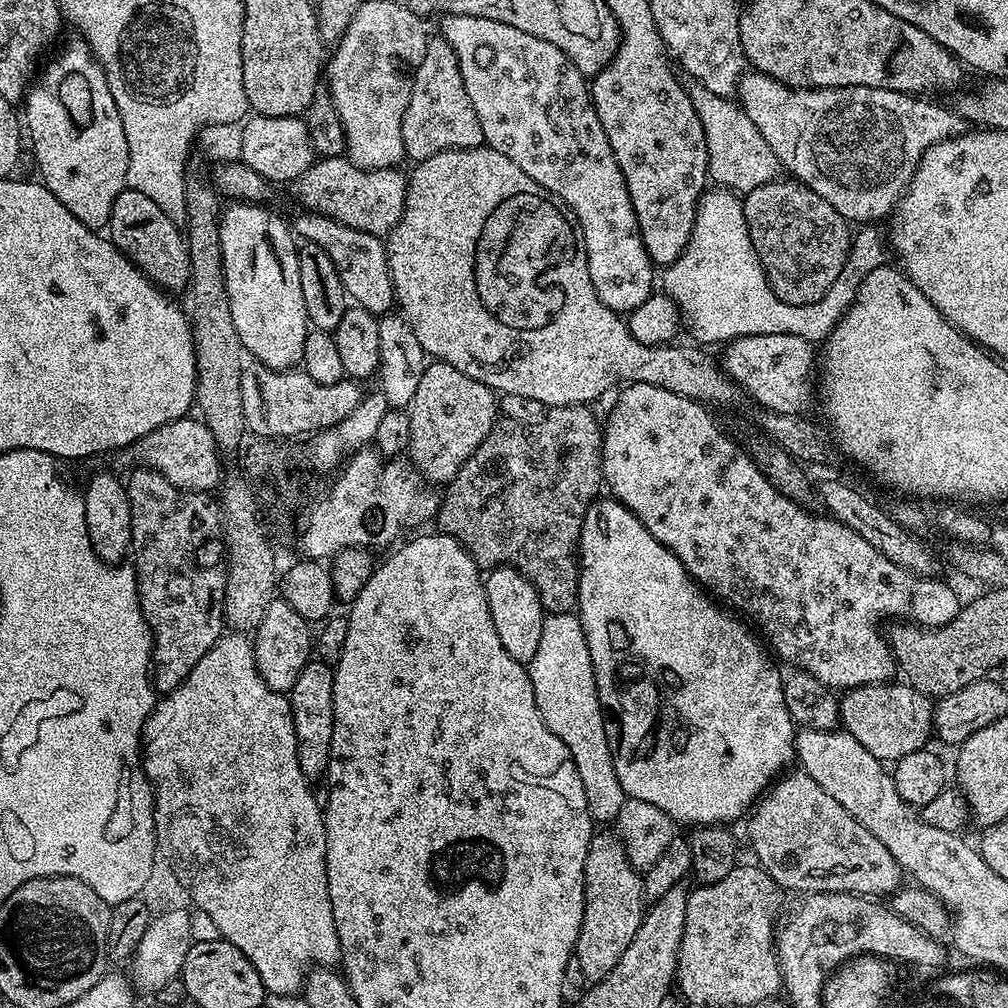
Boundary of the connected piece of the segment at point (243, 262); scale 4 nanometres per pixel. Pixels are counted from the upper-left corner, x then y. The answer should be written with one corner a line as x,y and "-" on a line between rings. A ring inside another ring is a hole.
232,202
223,209
220,217
220,241
222,242
222,262
224,263
224,277
226,278
226,290
230,298
230,314
234,314
234,327
238,330
238,338
242,338
242,346
245,353
255,363
265,364
275,372
286,372
295,369
300,364
302,350
306,346
306,338
310,331
308,315
306,314
306,298
302,298
302,277
298,274
298,240
293,229
276,212
271,212
271,207
263,204
250,204
247,202

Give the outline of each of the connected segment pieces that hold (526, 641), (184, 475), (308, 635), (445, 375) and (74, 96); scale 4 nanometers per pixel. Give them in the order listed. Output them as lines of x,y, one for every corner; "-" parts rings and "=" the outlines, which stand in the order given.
505,566
493,568
484,576
484,593
490,606
490,618
494,618
494,630
498,630
498,639
502,641
506,654
510,654
510,658
514,658
522,665
531,664
534,654
538,651
538,641
542,639
542,626
546,615
540,595
536,593
536,587
516,568
=
192,419
172,420
168,424
158,426
158,430
140,439
135,445
134,452
140,455
139,463
143,467
155,468
179,488
185,488
187,492
211,493
222,480
222,453
216,447
214,434
210,434
203,419
=
275,598
255,629
252,649
256,665
266,686
275,692
291,693
294,682
298,682
298,674
302,674
309,660
313,659
314,632
308,628
311,628
309,621
304,620
294,606
290,606
283,598
=
432,362
425,367
422,382
418,382
418,391
408,403
407,414
410,418
410,442
406,456
423,479
436,486
447,486
458,474
458,470
482,446
490,430
498,423
498,396
482,382
454,370
454,366
=
75,39
70,41
68,48
62,49
48,65
45,63
42,71
35,77
34,83
29,87
22,101
22,107
24,107
24,112
22,108
22,120
26,125
27,139
28,136
32,139
32,152
36,155
36,168
40,171
39,179
50,190
50,194
54,194
54,198
58,198
58,202
62,202
62,206
66,206
66,210
70,210
70,214
74,214
74,218
78,218
78,222
82,222
88,228
100,230
107,225
114,210
114,202
118,198
118,194
122,194
126,187
126,170
130,166
130,150
126,146
126,130
122,130
122,118
118,114
118,106
114,106
114,94
110,94
106,74
100,63
92,57
92,50
85,40

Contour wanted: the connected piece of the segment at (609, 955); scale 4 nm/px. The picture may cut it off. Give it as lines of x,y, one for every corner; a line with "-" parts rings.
597,831
592,837
584,867
584,913
574,949
575,967
580,967
588,982
606,978
618,958
634,942
646,911
641,873
630,862
619,835

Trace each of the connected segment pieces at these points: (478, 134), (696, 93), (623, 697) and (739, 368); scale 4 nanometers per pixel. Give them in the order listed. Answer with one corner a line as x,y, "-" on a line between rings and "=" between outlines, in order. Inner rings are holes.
442,38
429,39
422,66
418,66
416,71
410,90
410,106
406,106
406,114
402,118
402,142
405,157
409,161
412,159
412,162
425,160
451,148
479,148
484,144
482,126
478,122
474,106
470,103
470,94
466,94
466,82
462,82
456,52
450,46
450,42
=
695,82
689,83
687,89
690,102
694,102
698,122
702,122
702,130
706,134
708,171
713,185
726,188
729,192
743,194
758,190
758,186
781,175
780,159
774,154
774,150
770,150
770,142
762,138
758,126
750,122
750,118
735,99
710,94
706,86
=
597,498
592,501
592,505
586,510
586,518
582,522
582,534
580,535
580,546
578,549
578,563
580,566
580,590
578,593
578,615
580,617
580,625
586,634
586,642
590,646
590,660
594,666
594,678
598,686
598,698
600,704
604,707
606,723
608,725
608,741
610,742
610,750
614,758
614,774
618,774
618,782
622,782
622,790
625,797
633,800
641,800
642,802
650,802
654,806
658,806
658,810
664,810
673,822
683,826
728,826
736,820
740,815
743,817
759,801
760,797
768,791
770,785
789,767
788,763
793,763
796,754
796,733
797,725
792,723
792,715
790,710
786,710
786,698
784,697
784,682
782,672
779,672
774,665
768,661
769,653
760,649
761,641
751,636
738,621
735,615
727,616
723,612
725,609
701,585
692,579
692,575
686,570
686,566
682,566
682,562
677,558
671,550
666,546
662,546
662,542
658,542
654,538
654,534
650,534
650,530
646,530
646,526
642,526
642,522
635,516
625,504
621,504
615,498
=
794,334
743,336
723,349
722,367
747,399
749,396
754,403
760,404
756,406
769,412
799,416
809,411
807,408
812,404
812,396
814,400
818,352
812,348
815,348
813,341
803,340

